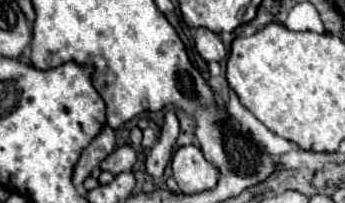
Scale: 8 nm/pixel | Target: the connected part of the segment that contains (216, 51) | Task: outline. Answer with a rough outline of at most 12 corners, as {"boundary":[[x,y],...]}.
{"boundary":[[198,28],[194,42],[206,62],[226,58],[226,48],[218,34]]}

